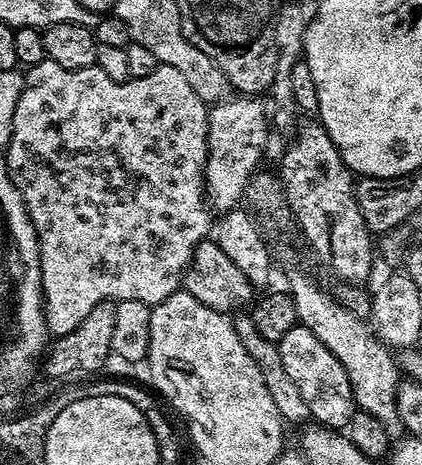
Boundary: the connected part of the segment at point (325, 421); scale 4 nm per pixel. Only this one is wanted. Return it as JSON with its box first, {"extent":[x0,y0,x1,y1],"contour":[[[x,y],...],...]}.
{"extent":[276,324,356,431],"contour":[[[296,324],[288,335],[284,335],[276,342],[280,351],[280,359],[288,370],[288,375],[295,381],[304,403],[308,403],[310,417],[317,424],[324,425],[328,429],[342,431],[347,428],[356,408],[352,395],[352,383],[348,383],[348,371],[340,367],[336,355],[308,331],[308,327]]]}

